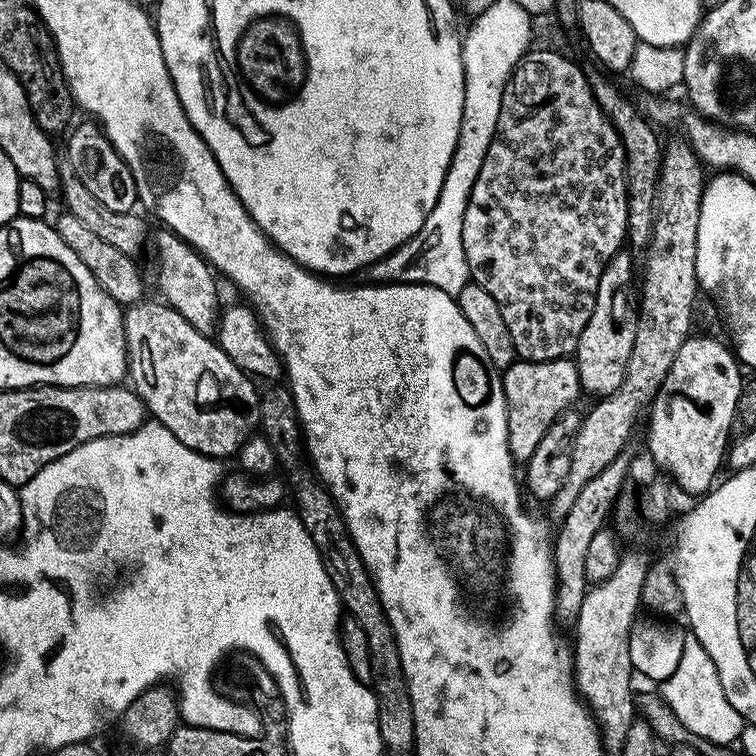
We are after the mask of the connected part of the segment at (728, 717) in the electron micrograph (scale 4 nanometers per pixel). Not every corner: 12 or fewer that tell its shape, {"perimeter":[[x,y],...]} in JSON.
{"perimeter":[[685,635],[659,695],[711,744],[737,743],[746,723],[718,666]]}

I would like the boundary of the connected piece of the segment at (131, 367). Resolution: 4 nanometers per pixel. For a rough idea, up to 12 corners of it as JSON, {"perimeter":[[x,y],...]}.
{"perimeter":[[163,302],[124,312],[131,387],[155,423],[235,457],[260,397]]}

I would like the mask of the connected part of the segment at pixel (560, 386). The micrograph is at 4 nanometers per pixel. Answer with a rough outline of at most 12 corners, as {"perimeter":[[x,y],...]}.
{"perimeter":[[576,361],[503,369],[508,449],[527,462],[581,395]]}

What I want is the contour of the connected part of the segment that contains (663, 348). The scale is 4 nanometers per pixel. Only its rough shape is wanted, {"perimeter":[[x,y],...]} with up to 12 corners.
{"perimeter":[[667,141],[622,386],[583,415],[553,521],[625,453],[688,341],[705,165]]}

